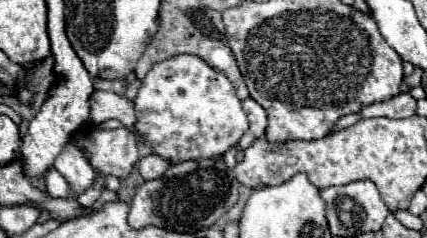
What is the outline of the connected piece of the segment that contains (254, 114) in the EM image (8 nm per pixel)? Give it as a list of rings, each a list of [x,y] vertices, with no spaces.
[[[253,98],[243,100],[243,110],[247,112],[247,118],[249,118],[249,130],[247,130],[247,134],[239,140],[239,148],[245,150],[249,144],[253,144],[255,138],[259,138],[259,136],[265,134],[267,114],[265,114],[263,106],[257,104]]]

